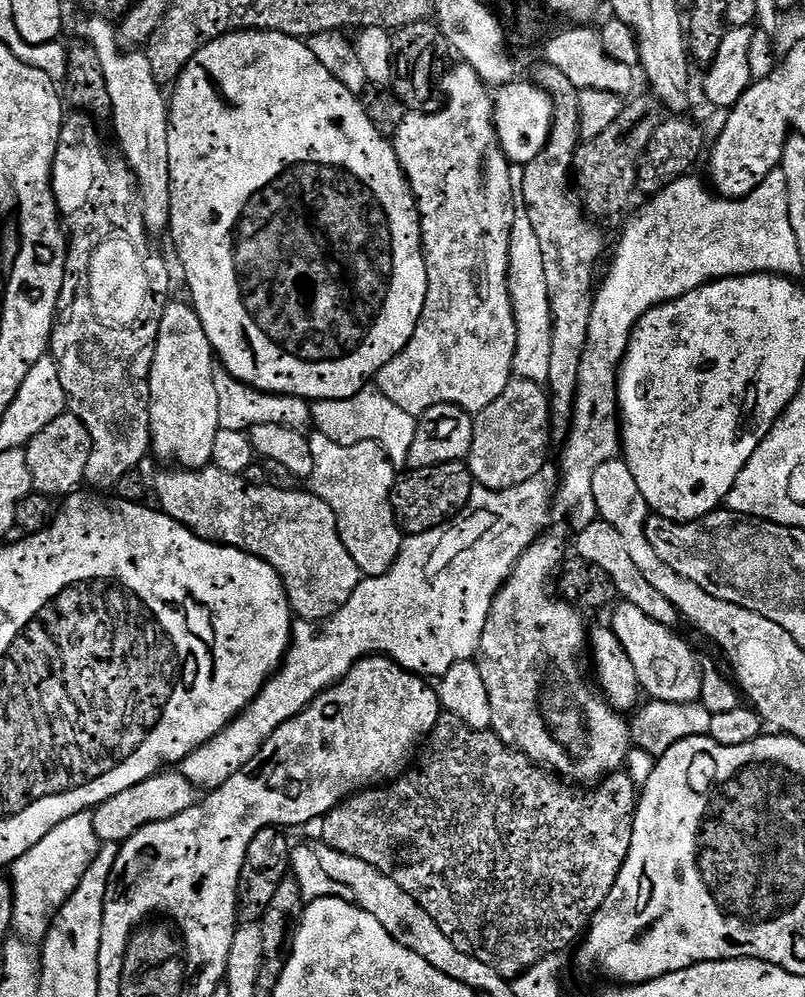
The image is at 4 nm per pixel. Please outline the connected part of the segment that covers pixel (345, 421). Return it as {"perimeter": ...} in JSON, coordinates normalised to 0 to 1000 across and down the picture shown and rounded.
{"perimeter":[[[453,387],[448,393],[435,399],[391,402],[386,410],[391,432],[410,439],[410,443],[420,443],[425,447],[440,447],[445,443],[475,445],[494,471],[507,469],[507,455],[509,446],[514,443],[518,418],[489,407],[489,403],[484,403],[484,399],[480,399],[466,388]]]}

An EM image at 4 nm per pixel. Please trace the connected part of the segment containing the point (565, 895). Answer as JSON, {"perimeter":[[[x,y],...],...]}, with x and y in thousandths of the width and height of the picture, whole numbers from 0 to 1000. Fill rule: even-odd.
{"perimeter":[[[555,713],[548,717],[535,738],[530,739],[520,758],[501,777],[481,788],[463,788],[419,806],[401,819],[401,846],[409,847],[425,857],[450,861],[450,865],[460,865],[460,869],[475,873],[480,881],[489,881],[489,885],[494,885],[494,889],[499,889],[499,893],[504,893],[504,897],[509,897],[509,901],[514,901],[524,909],[524,913],[529,913],[529,917],[534,917],[534,921],[544,925],[549,937],[554,937],[554,941],[559,941],[559,945],[564,945],[564,949],[569,949],[574,957],[584,957],[594,961],[594,965],[604,965],[604,969],[619,973],[619,977],[627,981],[647,979],[671,964],[696,957],[691,955],[698,954],[714,941],[720,927],[722,931],[729,928],[750,908],[778,865],[793,805],[793,787],[786,779],[775,772],[761,774],[734,792],[720,792],[720,795],[716,795],[714,789],[707,788],[694,777],[667,766],[652,754],[645,754],[642,750],[624,745],[615,734],[581,730],[570,719]]]}

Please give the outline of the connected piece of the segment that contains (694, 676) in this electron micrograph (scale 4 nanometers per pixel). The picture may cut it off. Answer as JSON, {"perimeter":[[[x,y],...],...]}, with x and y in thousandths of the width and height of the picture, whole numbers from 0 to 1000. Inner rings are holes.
{"perimeter":[[[771,603],[763,611],[763,618],[758,623],[758,629],[774,648],[775,655],[783,660],[788,668],[789,679],[801,697],[810,702],[837,704],[839,706],[866,705],[871,698],[870,668],[865,666],[865,660],[856,646],[842,634],[822,628],[799,616],[793,608]],[[820,679],[832,679],[832,685],[810,686]]]}

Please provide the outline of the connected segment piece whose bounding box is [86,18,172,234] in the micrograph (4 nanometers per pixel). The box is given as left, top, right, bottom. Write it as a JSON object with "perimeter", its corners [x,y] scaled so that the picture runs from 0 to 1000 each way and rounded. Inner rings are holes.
{"perimeter":[[[114,18],[111,21],[107,40],[123,54],[127,74],[132,74],[132,90],[137,90],[139,103],[137,120],[144,123],[144,136],[149,139],[150,148],[148,151],[169,175],[176,198],[179,225],[185,234],[207,234],[214,224],[214,180],[209,125],[211,104],[205,89],[191,80],[190,71],[178,51],[155,50],[147,39],[145,29],[133,19]]]}

